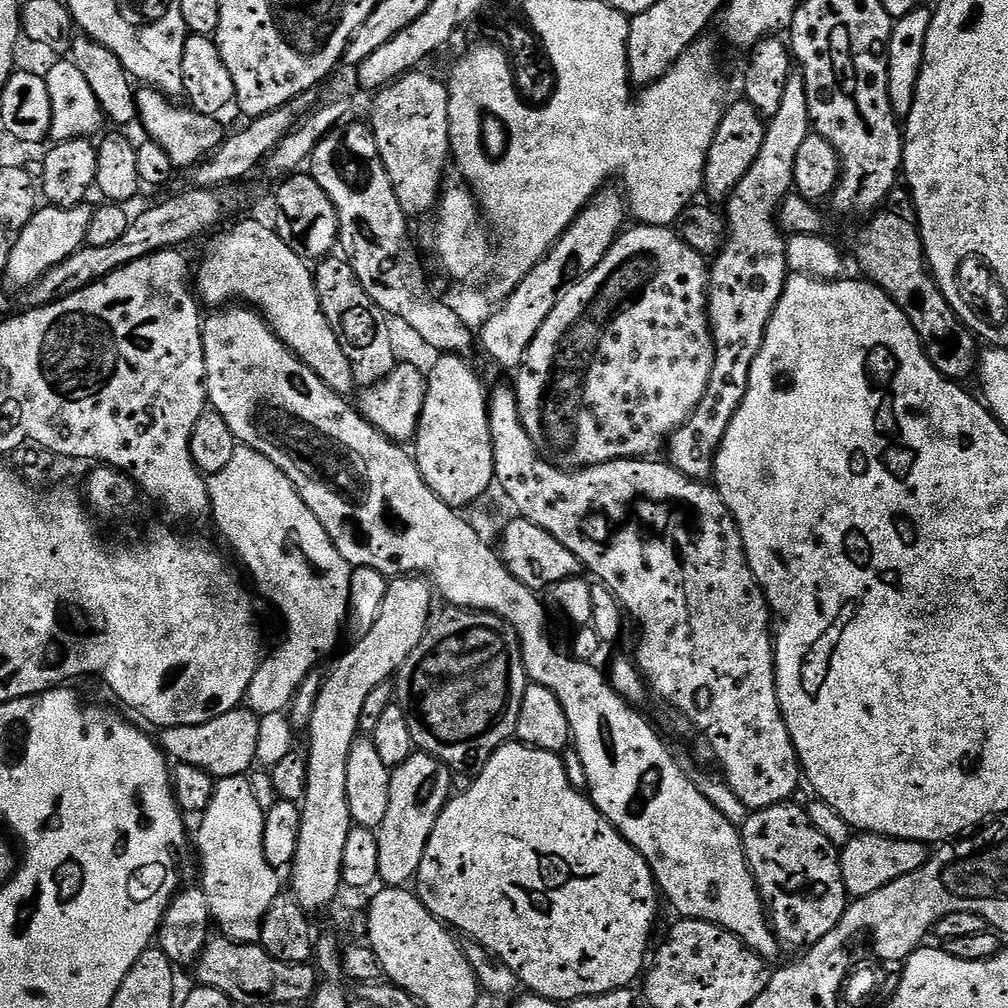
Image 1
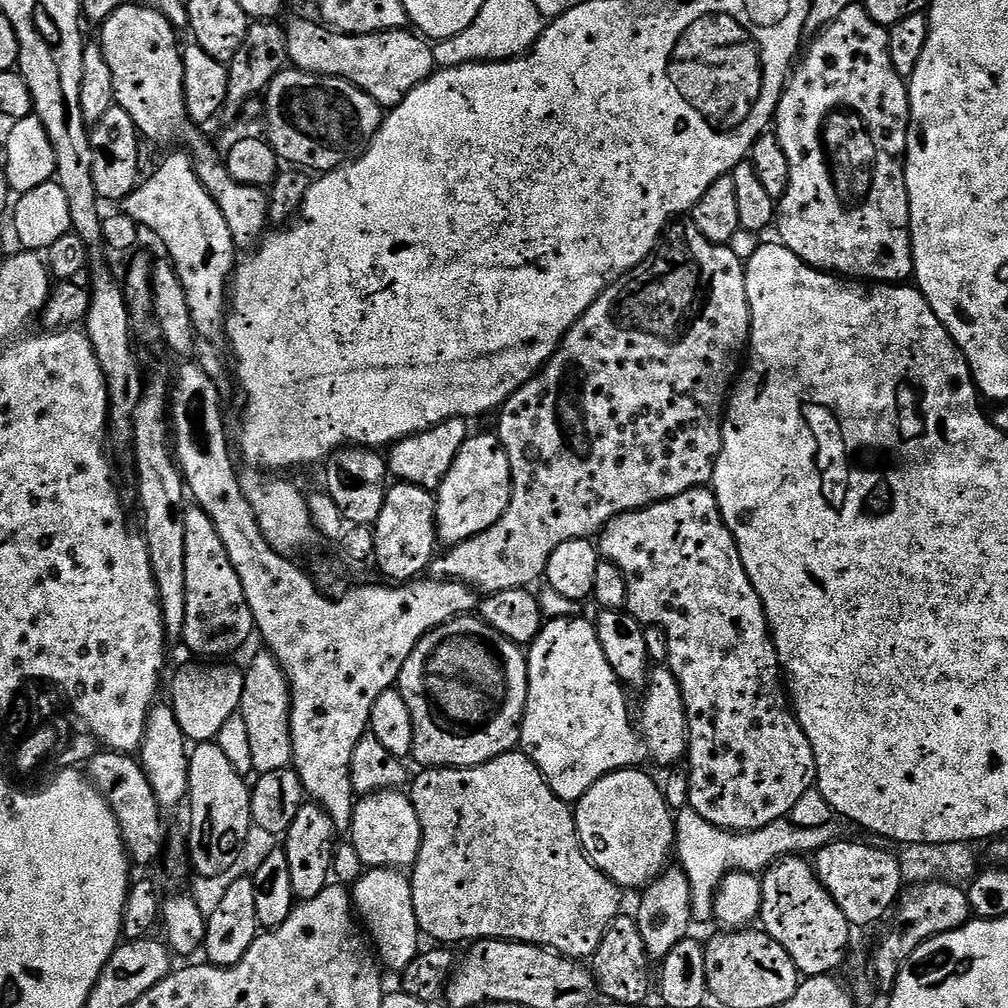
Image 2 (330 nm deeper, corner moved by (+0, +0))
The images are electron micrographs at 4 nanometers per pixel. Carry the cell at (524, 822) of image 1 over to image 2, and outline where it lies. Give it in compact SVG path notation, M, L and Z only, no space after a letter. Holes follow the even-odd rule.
M513 750L473 768L430 768L421 773L416 781L411 781L413 784L410 789L412 805L420 819L422 830L420 853L410 869L414 914L418 918L421 933L427 939L429 936L432 942L439 942L444 946L456 946L459 940L510 940L518 944L538 944L542 948L551 948L577 962L591 958L598 950L598 942L602 942L602 934L606 934L606 926L610 926L615 916L621 915L622 890L588 861L588 855L580 844L580 836L576 833L573 809L566 801L559 800L554 790L550 790L546 778L538 770L538 766L534 766L532 759L519 750Z

